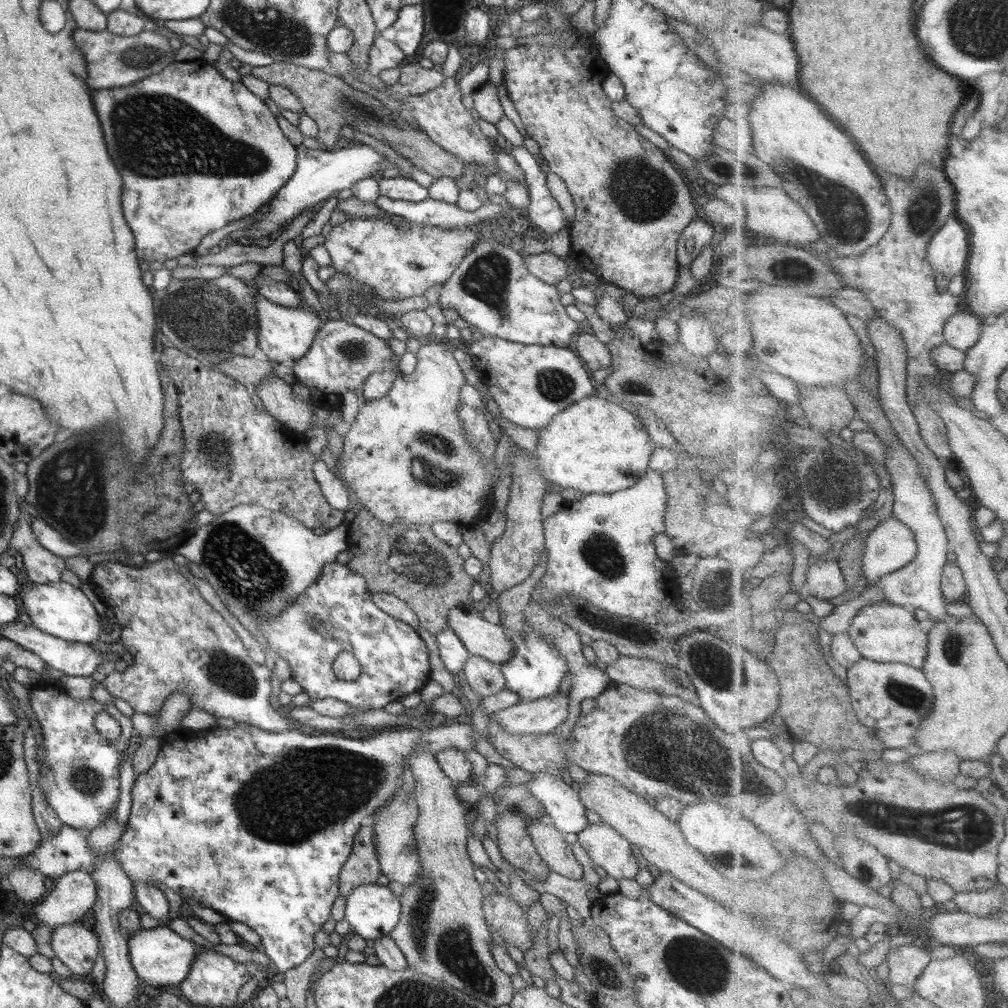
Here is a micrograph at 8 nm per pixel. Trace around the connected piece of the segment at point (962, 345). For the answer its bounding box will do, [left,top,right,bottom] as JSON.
[946,311,985,352]

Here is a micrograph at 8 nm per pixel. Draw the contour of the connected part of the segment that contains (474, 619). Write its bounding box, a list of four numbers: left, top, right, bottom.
[448,608,514,664]

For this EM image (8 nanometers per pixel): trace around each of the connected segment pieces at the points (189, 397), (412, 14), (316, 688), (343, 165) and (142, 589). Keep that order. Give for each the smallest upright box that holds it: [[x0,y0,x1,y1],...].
[[158,345,350,530],[392,4,424,55],[258,564,431,709],[247,143,386,238],[86,558,306,733]]

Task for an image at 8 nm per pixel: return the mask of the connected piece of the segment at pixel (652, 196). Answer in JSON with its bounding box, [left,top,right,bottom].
[503,24,698,298]

